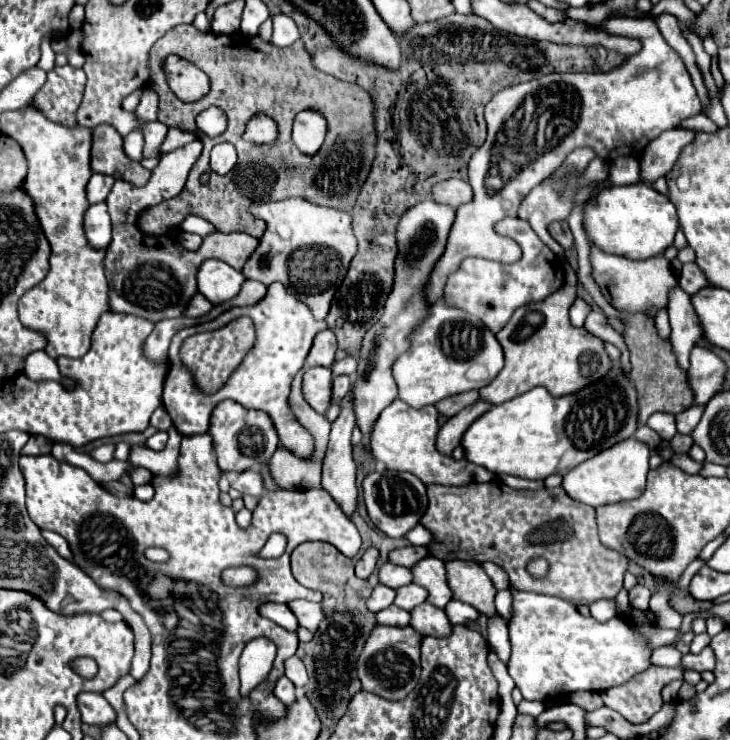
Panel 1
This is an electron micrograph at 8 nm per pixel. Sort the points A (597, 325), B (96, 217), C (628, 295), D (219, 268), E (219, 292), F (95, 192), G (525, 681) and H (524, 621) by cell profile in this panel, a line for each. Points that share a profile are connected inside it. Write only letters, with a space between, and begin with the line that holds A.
A
B
C
D E
F
G H

